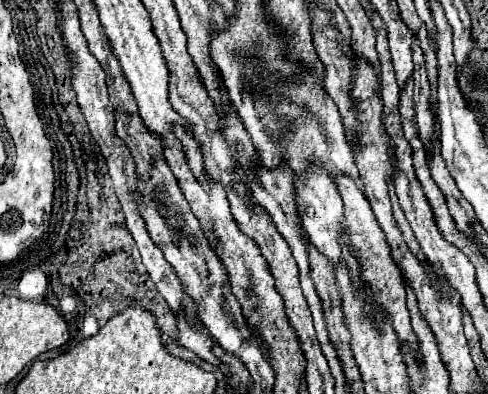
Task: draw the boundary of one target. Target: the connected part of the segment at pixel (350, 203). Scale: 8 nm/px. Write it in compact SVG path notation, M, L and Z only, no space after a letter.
M338 176L336 182L336 188L344 200L344 212L346 212L346 224L348 224L348 232L350 232L350 240L354 244L354 250L356 256L360 256L362 264L364 264L364 278L368 280L368 284L372 288L376 288L378 292L378 298L382 300L384 308L388 314L392 314L394 318L394 328L398 330L398 338L400 342L410 342L412 346L416 344L414 340L414 334L412 334L412 326L410 326L410 316L408 316L408 310L406 310L406 292L404 292L404 286L402 286L402 276L400 276L400 270L398 266L394 266L394 258L390 258L390 250L386 250L386 236L382 234L378 222L374 222L374 212L370 210L370 204L366 202L366 198L362 196L362 192L356 188L356 184L348 178L348 176Z

